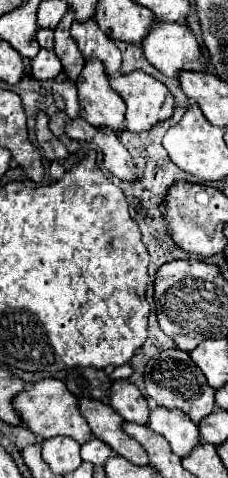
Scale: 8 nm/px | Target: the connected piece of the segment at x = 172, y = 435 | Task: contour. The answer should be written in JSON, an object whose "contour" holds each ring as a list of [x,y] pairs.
{"contour":[[[157,406],[149,414],[149,428],[161,434],[177,456],[187,456],[199,444],[197,426],[181,410],[167,410]]]}

